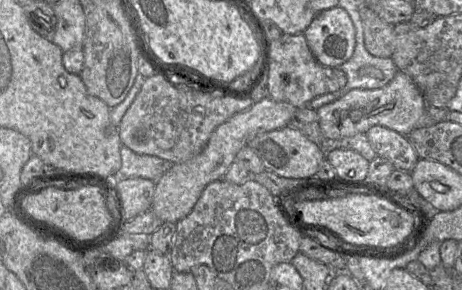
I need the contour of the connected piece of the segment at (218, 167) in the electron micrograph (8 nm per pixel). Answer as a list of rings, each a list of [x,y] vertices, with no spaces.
[[[271,97],[254,103],[249,109],[235,114],[212,133],[204,150],[193,158],[173,164],[156,182],[152,210],[162,222],[177,223],[191,213],[204,189],[212,182],[223,180],[237,153],[256,135],[289,125],[297,107],[277,102]]]

